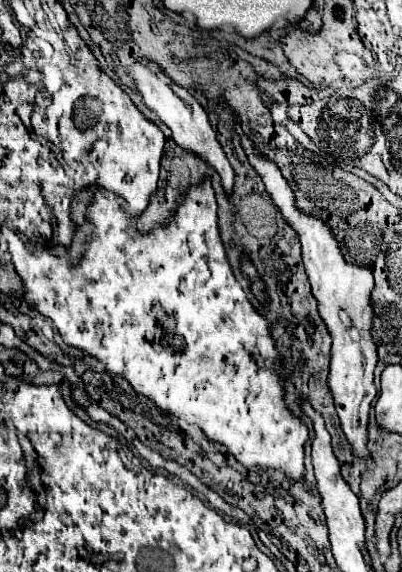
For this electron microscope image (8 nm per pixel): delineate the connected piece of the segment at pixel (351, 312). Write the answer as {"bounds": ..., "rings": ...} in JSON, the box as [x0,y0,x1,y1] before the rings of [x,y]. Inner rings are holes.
{"bounds":[234,120,378,460],"rings":[[[236,120],[236,128],[234,130],[240,136],[240,142],[242,142],[242,148],[244,148],[246,156],[248,156],[250,166],[262,178],[262,182],[266,186],[266,192],[270,194],[272,202],[280,210],[284,222],[300,238],[302,262],[304,262],[306,274],[310,278],[312,294],[316,296],[320,316],[326,322],[328,332],[332,334],[332,358],[330,358],[328,384],[330,384],[330,390],[332,390],[332,396],[334,396],[334,406],[336,406],[336,412],[340,416],[342,430],[344,430],[344,434],[348,438],[352,454],[356,458],[368,460],[368,458],[372,458],[372,454],[368,450],[368,418],[370,418],[372,400],[376,398],[374,368],[378,364],[378,346],[372,340],[374,308],[372,308],[372,298],[370,298],[370,294],[374,290],[374,276],[372,276],[372,272],[368,268],[360,268],[360,266],[348,264],[344,254],[342,254],[342,250],[340,250],[340,242],[336,240],[336,236],[328,228],[328,224],[322,222],[322,218],[310,216],[310,214],[302,212],[296,206],[296,196],[290,190],[290,186],[288,186],[286,178],[282,176],[280,168],[272,160],[268,160],[266,156],[260,156],[260,150],[244,134],[244,130],[242,130],[238,120]]]}

